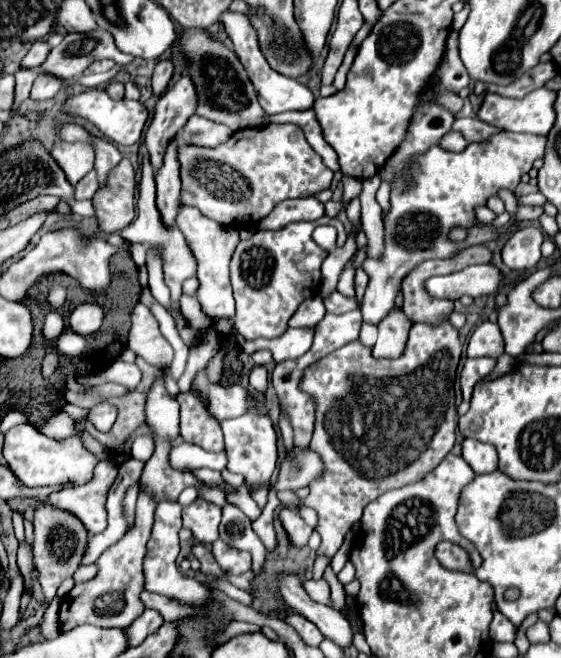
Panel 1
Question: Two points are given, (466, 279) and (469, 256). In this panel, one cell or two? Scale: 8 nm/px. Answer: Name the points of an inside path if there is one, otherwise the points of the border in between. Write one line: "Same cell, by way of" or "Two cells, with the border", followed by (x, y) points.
Two cells, with the border (454, 302), (449, 299), (430, 297), (424, 283), (433, 276), (455, 273), (468, 268), (470, 265), (491, 263)

